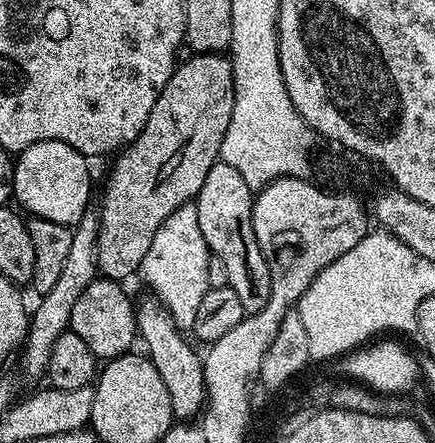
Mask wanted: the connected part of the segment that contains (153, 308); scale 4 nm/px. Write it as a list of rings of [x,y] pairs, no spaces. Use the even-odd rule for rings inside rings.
[[[156,298],[138,300],[136,315],[138,317],[138,336],[146,343],[148,358],[156,366],[164,386],[168,389],[168,402],[172,402],[175,421],[189,422],[203,411],[206,403],[206,383],[202,369],[203,357],[194,353],[195,345],[185,340],[183,329],[174,325],[169,310]]]

